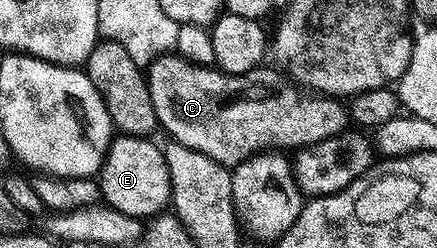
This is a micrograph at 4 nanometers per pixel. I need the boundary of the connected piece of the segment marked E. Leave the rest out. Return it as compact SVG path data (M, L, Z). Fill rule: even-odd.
M119 134L111 138L100 172L100 195L105 206L120 209L120 213L128 213L140 220L167 210L171 202L169 169L163 148L157 147L154 141L141 135Z

